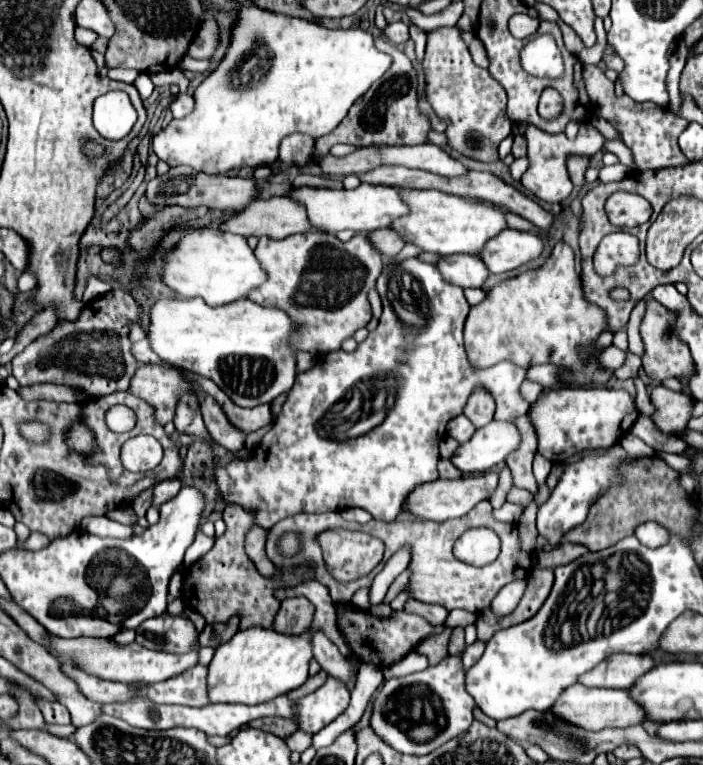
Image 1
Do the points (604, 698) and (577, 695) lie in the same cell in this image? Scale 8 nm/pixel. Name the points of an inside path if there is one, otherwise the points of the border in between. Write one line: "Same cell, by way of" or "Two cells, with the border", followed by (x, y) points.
Same cell, by way of (591, 699)

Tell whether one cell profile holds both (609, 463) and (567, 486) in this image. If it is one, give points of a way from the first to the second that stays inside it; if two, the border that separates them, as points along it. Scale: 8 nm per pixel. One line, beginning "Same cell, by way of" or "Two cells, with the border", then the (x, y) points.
Same cell, by way of (572, 490)

